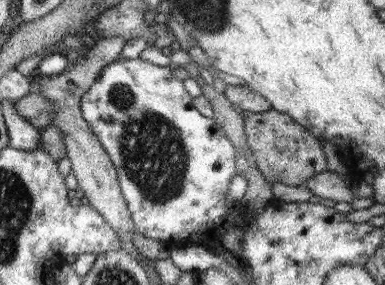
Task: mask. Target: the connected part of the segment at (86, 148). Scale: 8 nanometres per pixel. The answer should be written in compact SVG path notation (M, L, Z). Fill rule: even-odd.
M122 37L102 38L87 47L78 61L69 64L59 75L43 76L31 80L32 91L36 90L47 100L53 102L55 113L50 115L50 123L56 125L63 136L66 157L71 162L72 174L78 181L78 187L85 192L89 199L89 208L96 209L107 223L120 235L123 240L130 241L130 233L134 231L133 220L128 212L127 202L123 197L115 164L103 149L98 137L91 126L85 121L80 109L80 102L84 93L95 83L101 70L112 61L121 59L121 53L126 40Z

